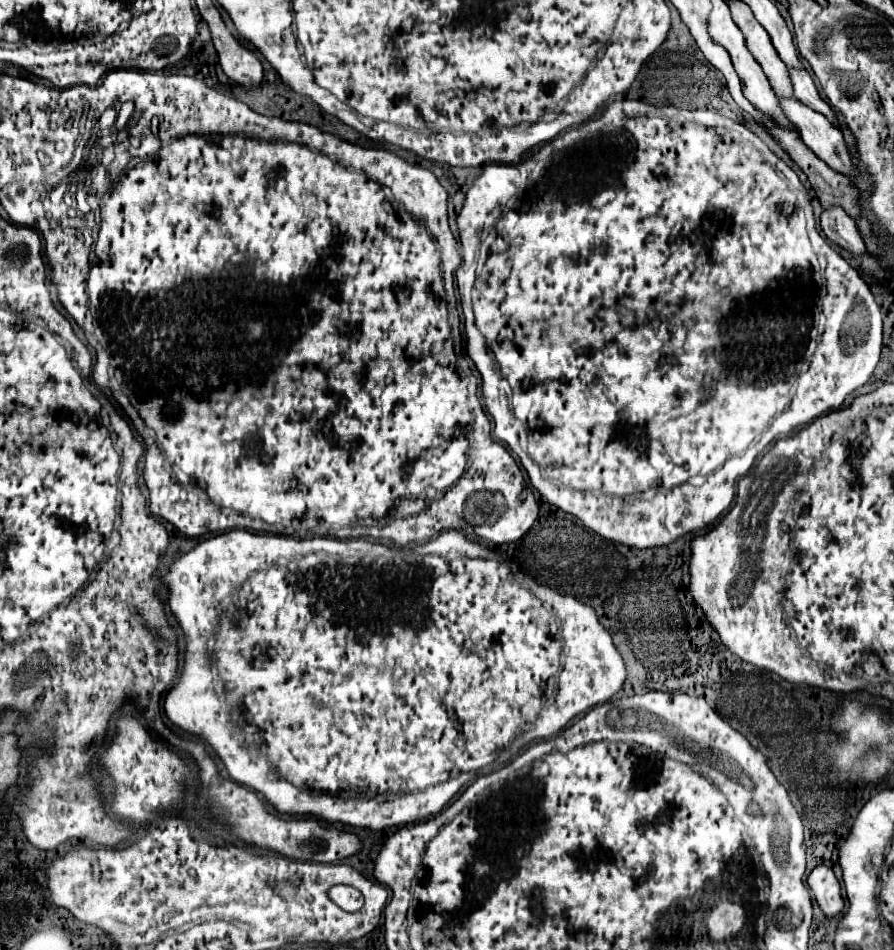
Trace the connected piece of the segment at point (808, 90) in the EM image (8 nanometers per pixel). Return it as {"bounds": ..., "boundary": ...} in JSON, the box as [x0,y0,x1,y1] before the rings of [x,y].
{"bounds":[789,69,839,127],"boundary":[[[789,69],[789,75],[791,75],[793,87],[795,87],[795,97],[797,97],[803,105],[815,109],[817,113],[823,113],[835,127],[839,127],[835,111],[833,111],[831,105],[819,95],[819,91],[817,91],[817,87],[815,87],[811,75],[809,75],[807,71],[799,71],[799,69]]]}

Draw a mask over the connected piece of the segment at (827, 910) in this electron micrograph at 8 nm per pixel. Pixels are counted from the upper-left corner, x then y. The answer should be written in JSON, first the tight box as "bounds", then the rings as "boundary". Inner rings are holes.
{"bounds":[807,865,845,917],"boundary":[[[817,865],[807,877],[807,885],[811,887],[811,891],[825,915],[835,917],[837,913],[841,913],[841,909],[845,905],[843,897],[841,897],[841,887],[839,887],[835,873],[829,867]]]}

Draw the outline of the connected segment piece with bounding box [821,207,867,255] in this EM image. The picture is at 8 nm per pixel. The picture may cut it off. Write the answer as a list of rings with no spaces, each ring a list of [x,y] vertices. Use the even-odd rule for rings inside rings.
[[[833,207],[833,209],[823,211],[821,229],[823,229],[823,233],[827,235],[829,241],[833,241],[839,247],[851,251],[853,255],[867,253],[865,243],[861,239],[861,233],[857,229],[857,223],[851,217],[847,217],[843,209]]]

